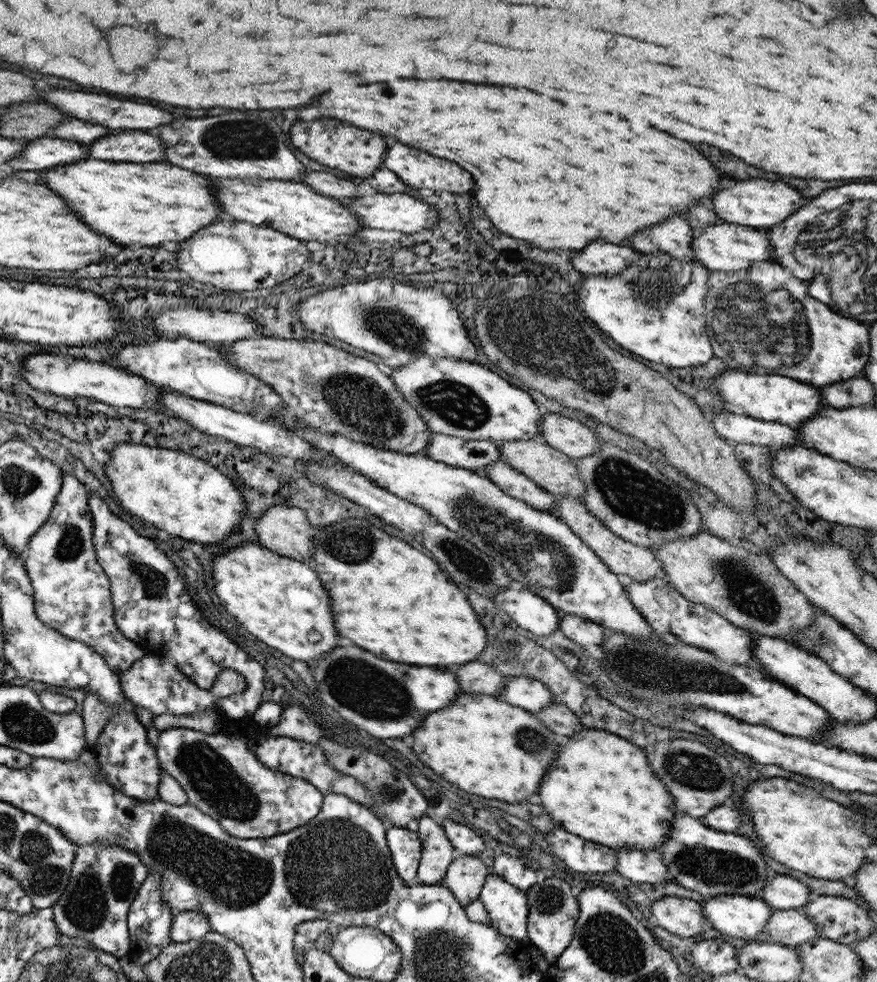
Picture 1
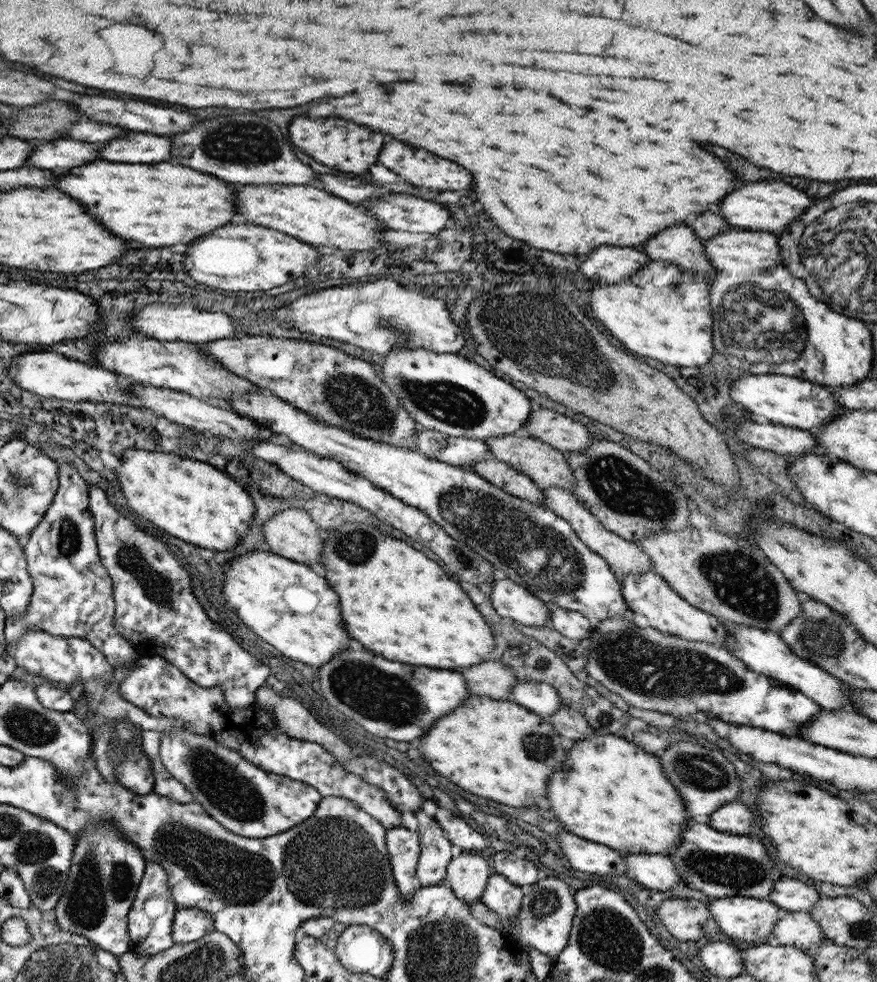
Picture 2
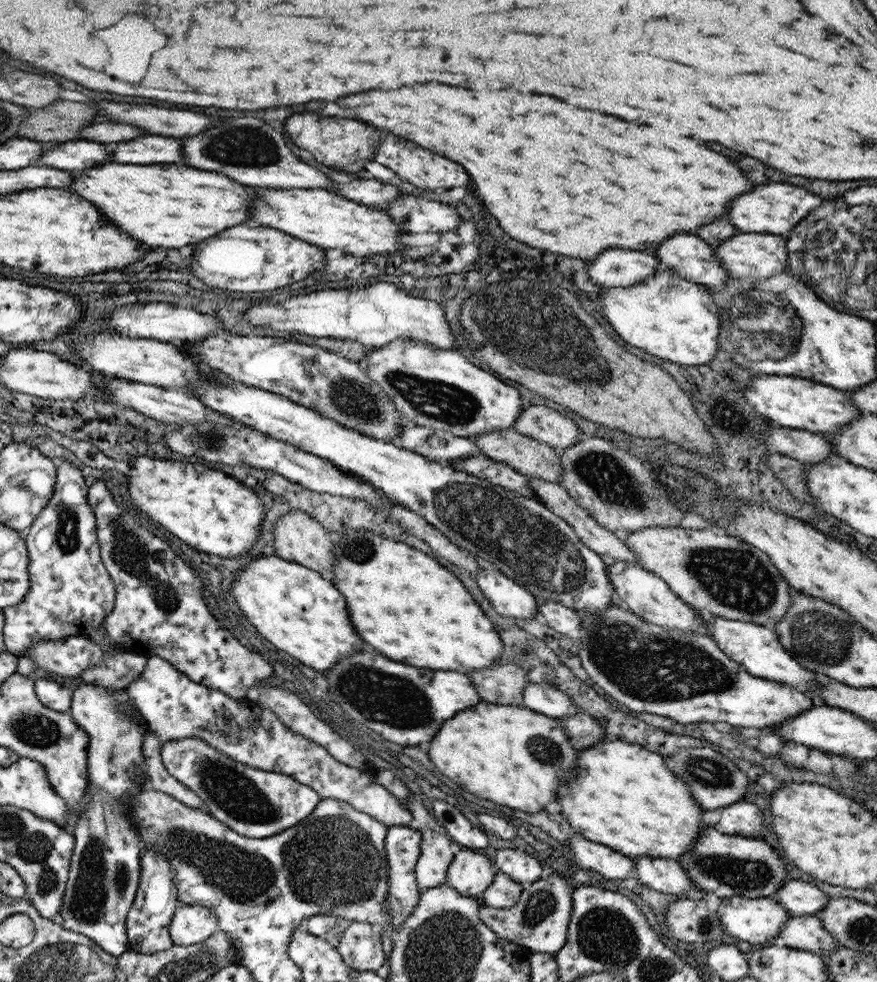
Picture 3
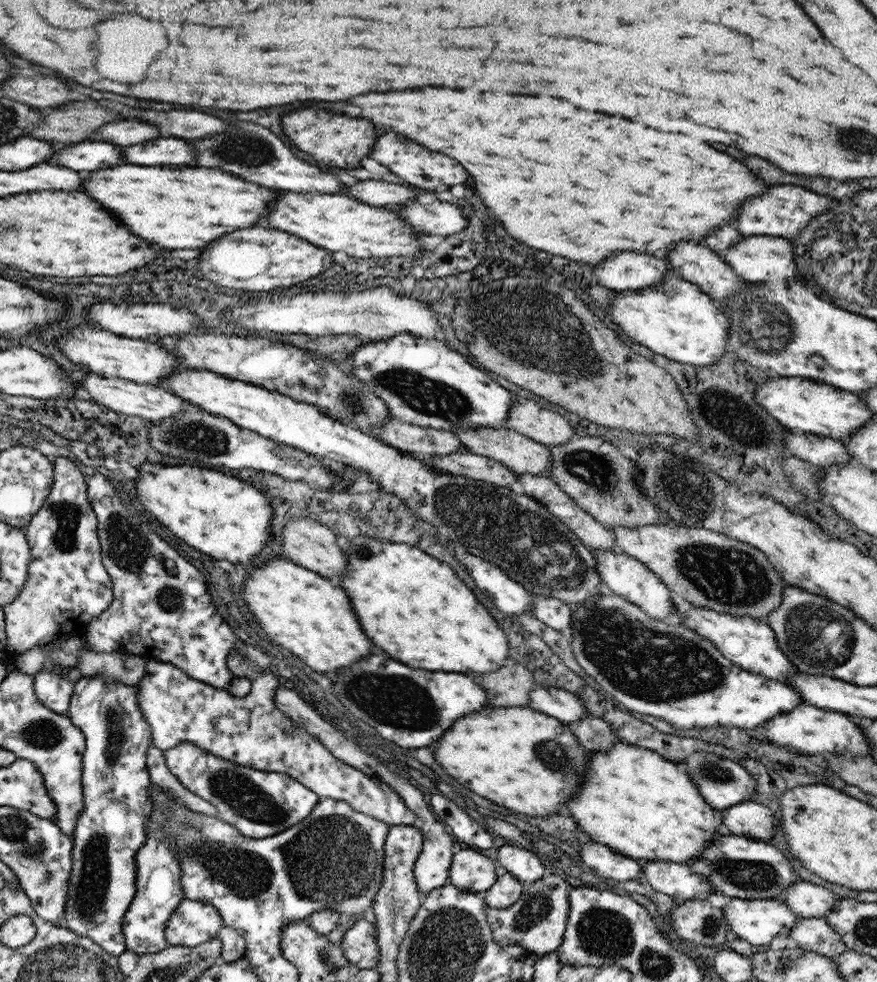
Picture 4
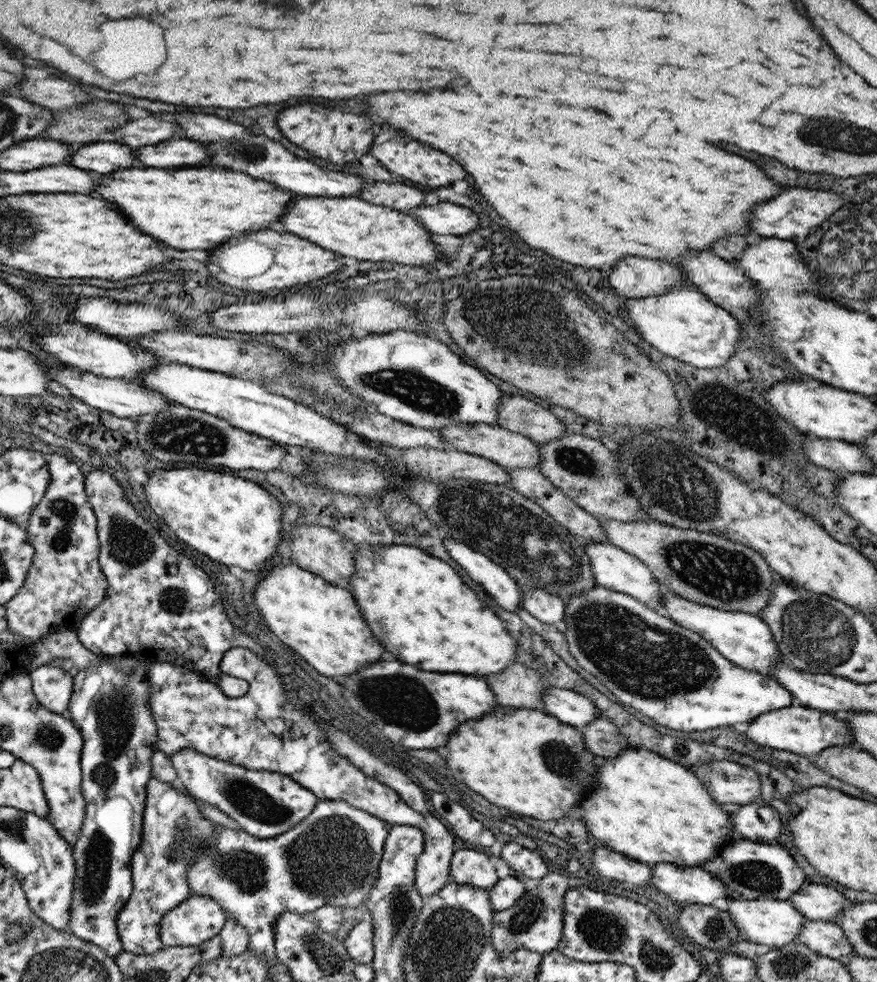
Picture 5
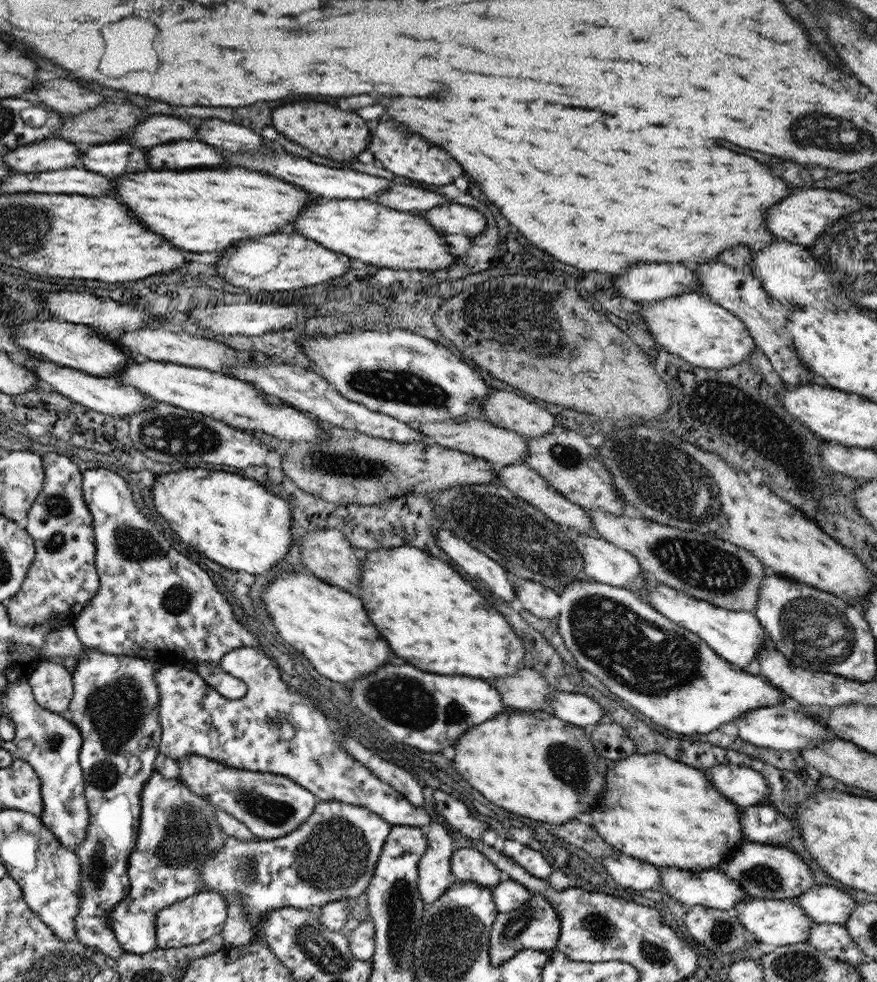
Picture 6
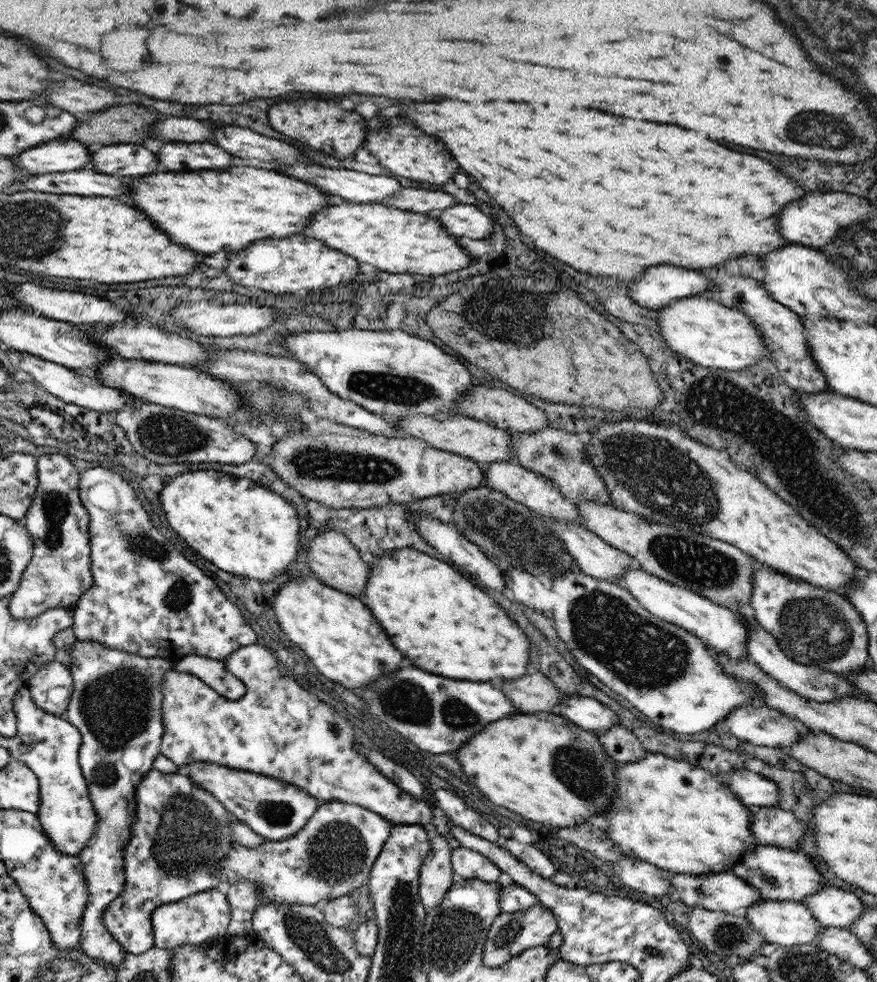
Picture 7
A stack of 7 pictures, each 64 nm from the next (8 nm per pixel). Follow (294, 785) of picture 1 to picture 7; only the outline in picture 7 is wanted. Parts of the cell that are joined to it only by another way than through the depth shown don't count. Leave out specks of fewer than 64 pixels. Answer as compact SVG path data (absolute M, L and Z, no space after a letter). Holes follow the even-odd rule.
M192 762L181 771L198 787L210 792L221 801L237 821L246 824L255 834L267 841L285 840L302 830L311 815L317 810L317 799L282 780L261 776L254 772L239 771L232 768Z

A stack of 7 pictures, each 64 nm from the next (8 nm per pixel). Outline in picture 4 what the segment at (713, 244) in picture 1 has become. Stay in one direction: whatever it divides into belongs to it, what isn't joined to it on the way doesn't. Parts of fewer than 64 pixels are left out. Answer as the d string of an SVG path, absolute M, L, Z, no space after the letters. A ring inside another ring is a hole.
M755 235L737 242L727 254L723 262L737 273L740 280L748 282L779 282L779 280L793 279L799 282L798 266L794 261L792 244L785 238L767 235Z

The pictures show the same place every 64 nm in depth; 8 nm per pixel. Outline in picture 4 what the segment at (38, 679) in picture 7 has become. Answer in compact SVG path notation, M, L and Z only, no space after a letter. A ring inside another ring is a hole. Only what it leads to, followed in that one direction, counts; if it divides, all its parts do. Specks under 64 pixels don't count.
M39 669L33 675L34 692L38 700L47 709L65 715L70 708L70 698L74 694L73 686L59 676L55 669L51 672Z

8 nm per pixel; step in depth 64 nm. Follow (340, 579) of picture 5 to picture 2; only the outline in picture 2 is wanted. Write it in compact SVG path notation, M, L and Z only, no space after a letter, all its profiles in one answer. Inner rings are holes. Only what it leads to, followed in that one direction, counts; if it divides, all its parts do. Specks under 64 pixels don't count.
M285 508L262 525L265 548L288 560L307 566L321 563L324 538L309 514L299 508Z

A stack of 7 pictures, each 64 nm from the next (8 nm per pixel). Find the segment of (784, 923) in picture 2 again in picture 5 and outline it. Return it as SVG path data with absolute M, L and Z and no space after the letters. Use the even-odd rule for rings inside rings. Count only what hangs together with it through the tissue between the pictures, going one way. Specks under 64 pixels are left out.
M806 920L793 942L804 944L813 952L835 960L856 954L851 943L845 940L841 928L835 926L833 922L823 920Z

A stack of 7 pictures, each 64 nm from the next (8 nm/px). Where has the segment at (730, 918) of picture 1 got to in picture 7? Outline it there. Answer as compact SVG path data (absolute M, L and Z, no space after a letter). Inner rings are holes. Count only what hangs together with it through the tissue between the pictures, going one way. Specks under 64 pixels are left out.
M763 901L745 909L744 917L751 928L759 933L765 944L776 944L778 947L791 947L814 943L819 935L820 925L815 922L811 912L796 901Z

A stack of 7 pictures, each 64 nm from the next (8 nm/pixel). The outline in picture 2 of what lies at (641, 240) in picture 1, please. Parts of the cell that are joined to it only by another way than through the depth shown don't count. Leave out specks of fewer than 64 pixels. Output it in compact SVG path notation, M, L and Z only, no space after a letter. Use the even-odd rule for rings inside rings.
M671 226L643 246L651 260L674 264L681 272L688 272L708 284L718 273L706 259L704 246L687 226Z

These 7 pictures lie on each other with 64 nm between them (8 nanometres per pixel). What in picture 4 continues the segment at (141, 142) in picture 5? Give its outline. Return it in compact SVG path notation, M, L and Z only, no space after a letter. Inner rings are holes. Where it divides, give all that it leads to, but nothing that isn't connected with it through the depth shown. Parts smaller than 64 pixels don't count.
M123 120L117 124L105 124L91 136L91 140L103 140L103 142L107 142L107 138L111 144L117 146L133 146L145 140L159 138L159 130L153 124L141 120Z

